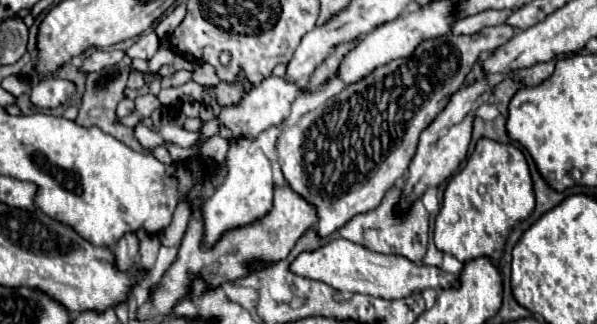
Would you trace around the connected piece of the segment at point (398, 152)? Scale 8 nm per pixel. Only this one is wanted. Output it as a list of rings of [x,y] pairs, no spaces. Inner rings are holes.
[[[506,24],[484,28],[472,36],[440,36],[432,40],[424,40],[414,50],[414,56],[406,60],[392,60],[364,80],[350,84],[344,92],[330,98],[320,108],[304,114],[294,126],[284,128],[278,136],[278,162],[282,166],[284,180],[294,188],[300,196],[312,202],[318,208],[318,232],[320,236],[328,236],[340,226],[344,226],[352,216],[374,210],[384,198],[386,190],[390,190],[398,178],[404,176],[412,156],[416,154],[416,144],[420,132],[444,110],[450,96],[464,84],[468,72],[474,62],[480,58],[484,50],[494,50],[506,42],[512,34],[506,36]]]

